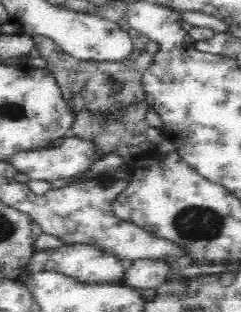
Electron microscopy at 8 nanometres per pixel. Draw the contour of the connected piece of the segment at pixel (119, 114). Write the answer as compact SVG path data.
M125 16L116 25L118 30L124 34L125 39L132 40L132 44L134 44L134 52L128 58L124 58L122 62L85 62L64 54L54 41L38 42L38 36L35 35L32 38L35 49L46 60L46 69L57 82L62 98L74 117L82 110L89 110L94 117L98 117L104 122L120 123L124 117L124 110L128 106L146 101L142 78L148 67L154 64L155 59L155 56L146 52L149 39L130 28Z

